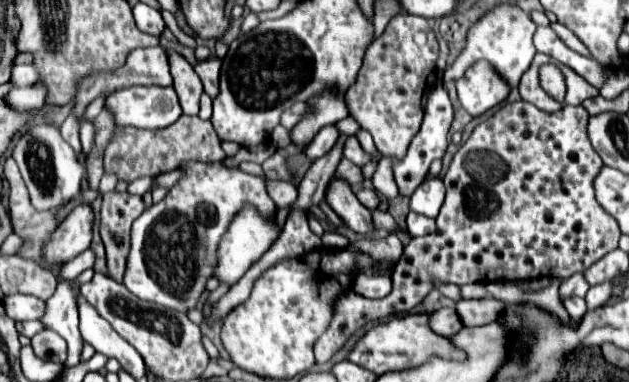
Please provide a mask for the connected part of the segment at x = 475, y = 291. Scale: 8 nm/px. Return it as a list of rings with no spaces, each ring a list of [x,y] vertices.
[[[479,283],[461,287],[461,299],[483,299],[483,297],[485,297],[485,289]]]

